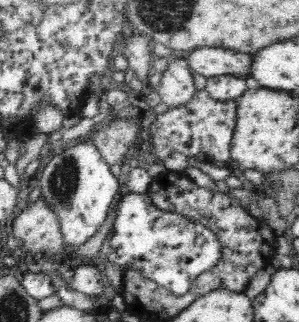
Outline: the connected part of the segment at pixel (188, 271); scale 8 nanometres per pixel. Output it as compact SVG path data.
M124 192L112 214L103 246L96 257L104 263L106 268L113 270L112 274L116 278L124 276L126 271L136 271L138 275L152 280L172 293L184 295L200 274L206 273L207 270L219 264L223 257L223 250L222 241L210 227L184 214L158 208L148 193Z

